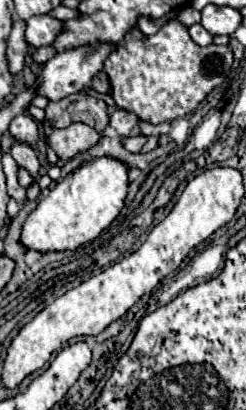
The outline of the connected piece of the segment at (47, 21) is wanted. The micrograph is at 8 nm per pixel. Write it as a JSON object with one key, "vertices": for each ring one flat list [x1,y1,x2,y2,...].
{"vertices":[[32,16,26,20,26,42,32,48,50,44,60,32,62,22,50,16]]}

